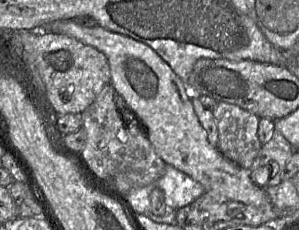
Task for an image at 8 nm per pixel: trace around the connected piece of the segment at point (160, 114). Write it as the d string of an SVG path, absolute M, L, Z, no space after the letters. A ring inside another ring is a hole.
M59 20L46 26L45 30L75 38L106 56L110 85L140 120L151 145L167 165L190 176L210 195L222 195L247 205L270 204L269 194L252 182L249 170L225 158L209 143L193 109L188 87L150 46L107 30L92 20Z

